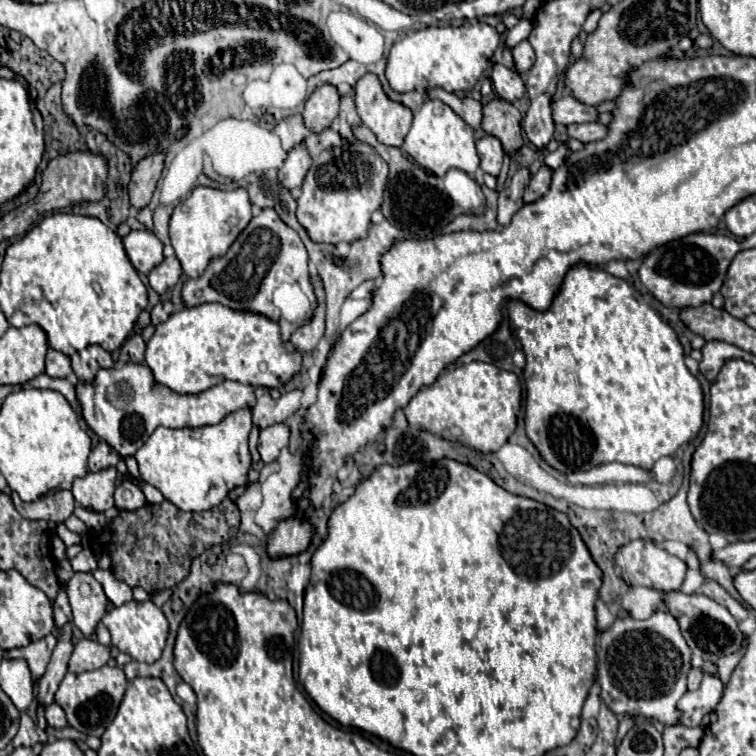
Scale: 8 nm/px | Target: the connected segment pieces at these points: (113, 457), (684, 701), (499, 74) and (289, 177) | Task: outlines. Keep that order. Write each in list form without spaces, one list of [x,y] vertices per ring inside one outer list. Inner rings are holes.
[[[100,441],[92,453],[90,453],[90,459],[88,459],[88,467],[92,471],[100,471],[100,469],[106,469],[106,467],[112,467],[120,461],[120,455],[116,453],[116,449],[112,449],[106,441]]]
[[[704,675],[700,687],[696,691],[686,691],[680,699],[680,725],[696,727],[704,721],[704,717],[716,709],[722,697],[722,681],[714,675]]]
[[[500,63],[494,65],[490,79],[492,79],[494,93],[500,99],[506,99],[510,103],[516,101],[516,99],[520,99],[526,93],[526,87],[524,87],[522,77],[516,71],[512,71],[512,69],[508,69],[508,67],[500,65]]]
[[[304,143],[300,145],[294,145],[290,151],[288,151],[288,157],[282,165],[282,169],[278,171],[278,177],[282,181],[284,187],[288,187],[290,191],[298,189],[308,173],[312,165],[312,157],[308,153],[308,149],[304,149]]]

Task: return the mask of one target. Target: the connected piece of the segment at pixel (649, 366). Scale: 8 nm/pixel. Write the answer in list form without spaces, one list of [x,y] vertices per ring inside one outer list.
[[[576,263],[546,311],[534,311],[516,299],[510,299],[506,309],[510,331],[526,355],[526,435],[552,469],[560,473],[588,471],[610,461],[652,469],[660,457],[674,455],[700,431],[702,387],[684,365],[678,335],[624,279],[600,267]]]

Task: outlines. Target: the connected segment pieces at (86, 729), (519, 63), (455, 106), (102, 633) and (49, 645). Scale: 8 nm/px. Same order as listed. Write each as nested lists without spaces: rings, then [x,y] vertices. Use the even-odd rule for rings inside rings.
[[[104,665],[96,671],[86,671],[80,675],[66,673],[66,677],[62,679],[62,683],[56,691],[56,703],[66,711],[68,723],[76,731],[100,737],[104,733],[104,729],[112,723],[112,717],[116,717],[116,711],[126,693],[126,687],[128,687],[128,679],[120,667]]]
[[[520,41],[520,43],[512,49],[512,53],[514,53],[516,69],[518,69],[520,73],[524,73],[524,71],[528,71],[528,69],[532,67],[532,63],[534,63],[534,49],[532,49],[532,45],[530,45],[528,41]]]
[[[426,89],[426,95],[430,99],[440,99],[444,101],[454,113],[458,113],[474,131],[476,131],[476,139],[484,135],[484,131],[480,129],[480,119],[482,119],[482,103],[474,101],[472,97],[466,95],[456,95],[456,93],[448,93],[444,89]]]
[[[98,623],[96,637],[98,637],[98,643],[100,643],[100,645],[104,645],[104,647],[108,647],[108,649],[112,651],[112,657],[116,657],[116,655],[118,655],[118,651],[116,651],[116,649],[114,649],[114,645],[110,643],[110,633],[108,633],[108,629],[106,629],[102,623]]]
[[[46,635],[40,641],[30,643],[28,647],[22,649],[12,649],[4,653],[4,659],[24,659],[28,663],[28,669],[32,673],[32,681],[38,683],[40,677],[46,671],[46,665],[52,657],[52,649],[56,647],[56,637],[54,635]]]

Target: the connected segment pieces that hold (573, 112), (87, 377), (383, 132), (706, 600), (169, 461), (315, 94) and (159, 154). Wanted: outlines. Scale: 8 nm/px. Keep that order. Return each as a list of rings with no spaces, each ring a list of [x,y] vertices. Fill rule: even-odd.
[[[564,95],[562,99],[554,101],[554,121],[562,123],[562,125],[570,125],[570,123],[586,123],[586,121],[598,121],[598,109],[592,105],[584,105],[580,103],[576,97],[572,95]]]
[[[74,353],[70,359],[72,359],[72,369],[74,369],[78,381],[86,381],[86,383],[90,383],[90,381],[94,379],[98,367],[100,367],[98,361],[96,361],[94,357],[84,359],[80,353]]]
[[[366,73],[358,79],[354,85],[354,101],[362,123],[380,143],[392,147],[402,145],[412,125],[412,111],[404,103],[396,103],[386,95],[374,73]]]
[[[668,591],[668,593],[662,593],[662,603],[666,605],[666,611],[672,613],[672,617],[676,617],[688,647],[700,659],[718,661],[720,657],[726,657],[726,655],[730,655],[730,653],[740,649],[744,635],[738,629],[736,619],[728,613],[728,609],[718,605],[710,597],[696,595],[696,593],[694,595],[686,595],[682,591]]]
[[[244,407],[224,417],[216,425],[196,429],[158,427],[136,451],[140,477],[154,485],[166,501],[182,511],[206,511],[228,497],[228,493],[248,481],[252,465],[248,433],[252,429],[252,409]]]
[[[334,85],[316,87],[306,99],[306,109],[302,113],[306,127],[314,133],[330,127],[338,117],[338,103],[340,95]]]
[[[156,151],[154,155],[144,157],[136,163],[132,171],[132,181],[128,185],[130,201],[134,207],[146,207],[150,203],[160,173],[164,169],[164,157],[166,157],[164,151]]]

